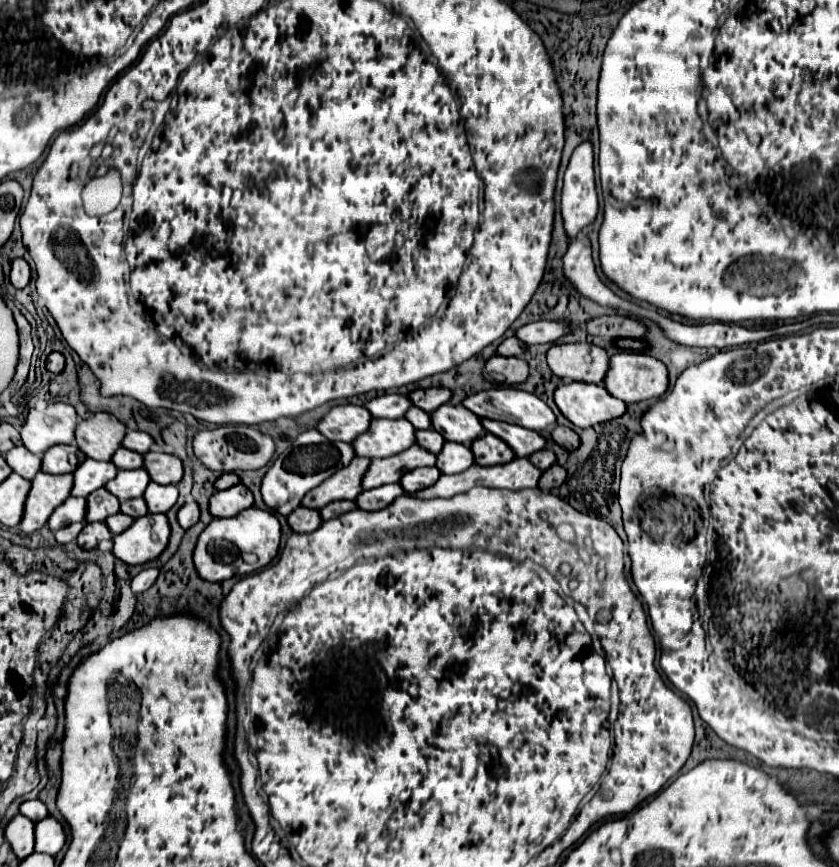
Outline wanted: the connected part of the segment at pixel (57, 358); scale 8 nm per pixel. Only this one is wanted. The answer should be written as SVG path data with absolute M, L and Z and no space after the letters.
M50 353L46 361L46 369L51 373L60 373L64 369L64 355L62 353Z

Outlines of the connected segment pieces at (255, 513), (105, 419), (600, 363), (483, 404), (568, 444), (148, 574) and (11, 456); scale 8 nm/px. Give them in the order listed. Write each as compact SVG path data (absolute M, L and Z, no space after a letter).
M248 507L240 511L236 517L210 521L210 525L198 537L194 549L194 565L204 581L226 581L236 575L250 575L254 571L264 569L276 557L278 545L280 545L280 523L276 515L272 511Z
M96 413L76 427L76 445L90 459L110 461L114 451L120 447L124 433L126 427L116 417Z
M554 343L546 361L554 375L584 383L600 383L608 369L608 353L588 343Z
M500 387L500 389L478 391L474 395L464 397L462 405L466 409L470 409L472 413L476 413L478 417L514 423L514 425L520 425L520 427L528 427L532 431L544 431L544 429L548 429L550 425L556 423L556 415L552 413L552 409L542 399L538 399L536 395L526 393L522 389L514 389L514 387Z
M556 427L556 429L552 431L552 439L554 439L560 447L564 447L564 449L568 449L568 451L574 451L574 449L580 445L578 435L576 435L572 429L568 429L568 427Z
M154 567L144 569L144 571L140 571L140 573L132 579L130 587L132 587L134 593L142 593L142 591L146 591L146 589L156 581L156 577L158 577L158 569L154 569Z
M24 447L10 449L4 459L8 461L8 465L10 465L10 469L14 473L18 473L20 477L24 477L28 481L40 471L40 457L30 453L30 451L26 451Z

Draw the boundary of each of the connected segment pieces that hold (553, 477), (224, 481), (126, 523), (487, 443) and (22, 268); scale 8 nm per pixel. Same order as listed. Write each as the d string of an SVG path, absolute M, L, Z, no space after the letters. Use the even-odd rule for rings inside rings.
M556 463L556 465L552 465L550 469L546 469L546 471L542 473L542 477L540 477L540 481L538 481L538 487L540 487L542 491L550 491L550 489L560 487L560 485L564 483L564 479L566 479L566 469Z
M224 473L216 479L216 491L222 491L222 489L230 489L234 485L238 485L240 479L234 475L234 473Z
M116 513L116 515L112 515L112 517L108 517L104 523L108 525L108 529L114 533L114 535L118 535L118 533L122 533L124 529L128 529L130 525L132 525L132 517L128 517L128 515L124 515L124 513Z
M490 433L474 439L470 449L474 453L474 463L478 463L478 465L500 465L500 463L508 463L514 459L512 449L508 445L504 445L502 439L494 437Z
M14 259L12 261L12 273L10 273L10 283L16 287L16 289L24 289L28 283L30 283L30 267L24 259Z

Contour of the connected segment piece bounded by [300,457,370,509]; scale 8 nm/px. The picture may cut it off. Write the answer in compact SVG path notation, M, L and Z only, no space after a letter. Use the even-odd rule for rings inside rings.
M354 457L350 465L338 469L332 477L320 483L316 489L308 491L300 505L310 509L322 509L324 505L338 501L338 499L356 499L362 491L362 475L366 473L370 459Z

